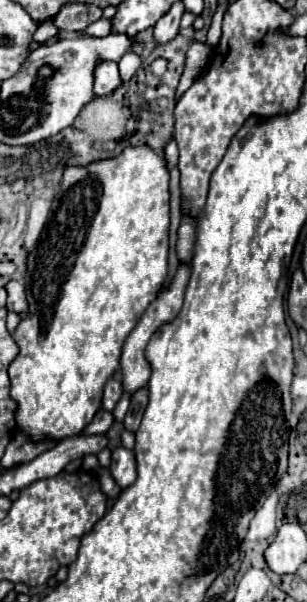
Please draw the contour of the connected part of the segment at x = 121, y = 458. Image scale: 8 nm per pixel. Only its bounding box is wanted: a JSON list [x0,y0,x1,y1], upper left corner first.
[109,447,137,487]

